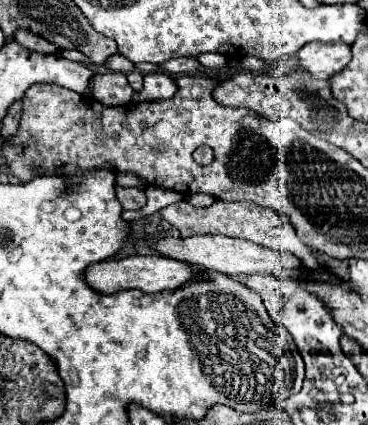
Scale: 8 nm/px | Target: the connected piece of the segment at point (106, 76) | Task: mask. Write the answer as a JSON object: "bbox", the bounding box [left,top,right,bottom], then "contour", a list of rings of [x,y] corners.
{"bbox":[91,73,133,105],"contour":[[[95,73],[91,93],[103,105],[125,105],[131,101],[133,89],[123,73]]]}

